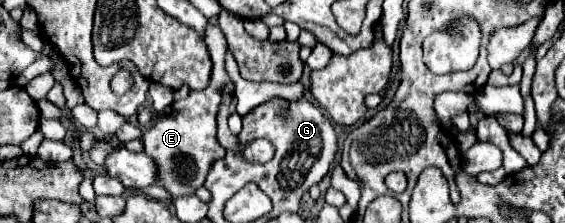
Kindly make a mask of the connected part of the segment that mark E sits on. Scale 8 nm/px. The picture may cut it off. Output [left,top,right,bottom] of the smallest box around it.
[142,24,230,196]

